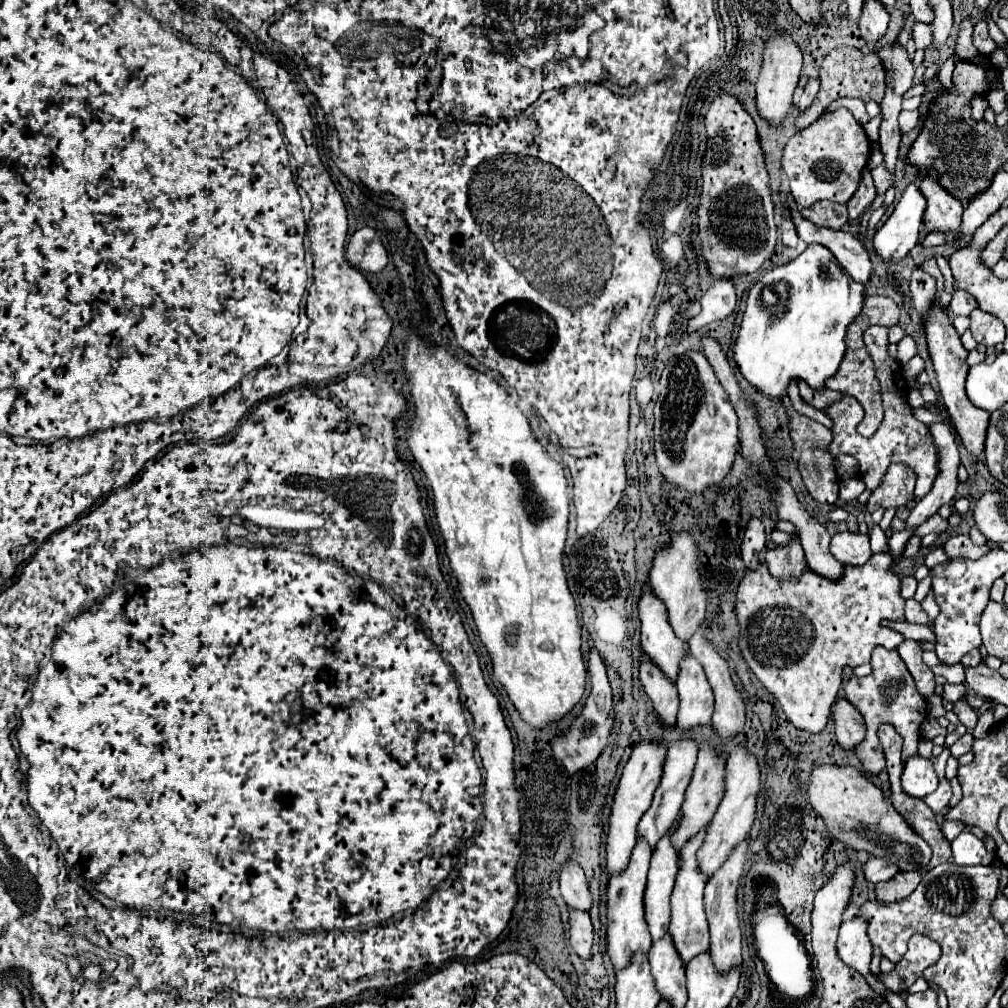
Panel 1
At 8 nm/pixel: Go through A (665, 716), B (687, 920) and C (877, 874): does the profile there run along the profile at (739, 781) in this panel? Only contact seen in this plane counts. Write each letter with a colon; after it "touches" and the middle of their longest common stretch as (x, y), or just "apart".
A: apart
B: touches (696, 858)
C: apart

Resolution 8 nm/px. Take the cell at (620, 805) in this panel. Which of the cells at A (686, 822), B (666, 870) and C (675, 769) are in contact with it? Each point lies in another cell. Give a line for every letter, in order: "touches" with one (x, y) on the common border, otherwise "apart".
A: apart
B: apart
C: touches (653, 793)

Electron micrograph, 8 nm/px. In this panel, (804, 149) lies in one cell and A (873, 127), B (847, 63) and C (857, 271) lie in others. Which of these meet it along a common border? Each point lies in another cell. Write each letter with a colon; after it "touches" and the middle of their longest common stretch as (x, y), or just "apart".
A: touches (866, 133)
B: touches (812, 122)
C: touches (794, 200)

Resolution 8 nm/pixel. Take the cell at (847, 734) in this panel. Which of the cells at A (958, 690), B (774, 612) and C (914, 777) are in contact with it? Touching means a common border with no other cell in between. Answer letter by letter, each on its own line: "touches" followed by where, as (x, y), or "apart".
A: apart
B: touches (832, 706)
C: apart

